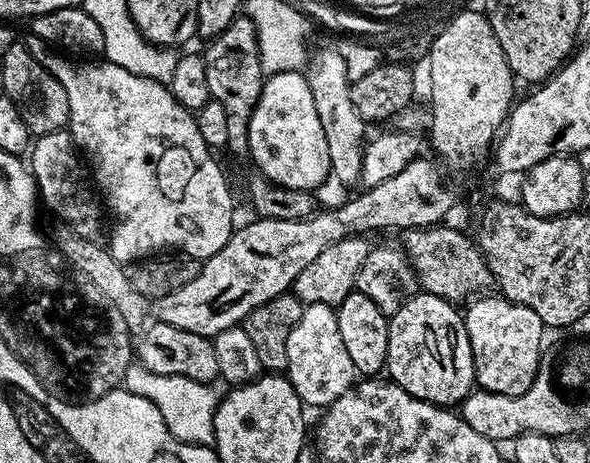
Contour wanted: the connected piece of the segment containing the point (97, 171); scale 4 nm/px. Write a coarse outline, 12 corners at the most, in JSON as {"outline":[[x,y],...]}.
{"outline":[[23,45],[63,84],[133,264],[210,258],[233,194],[164,82]]}

